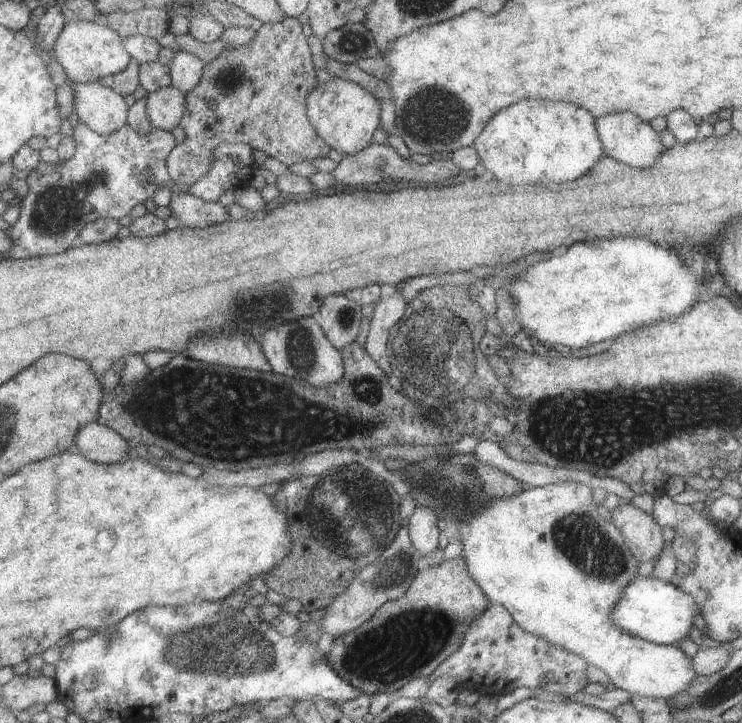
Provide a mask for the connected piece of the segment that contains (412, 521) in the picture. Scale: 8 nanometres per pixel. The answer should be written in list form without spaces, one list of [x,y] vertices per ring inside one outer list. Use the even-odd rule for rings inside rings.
[[[429,505],[417,506],[409,519],[410,537],[415,546],[420,550],[424,564],[427,562],[425,556],[437,550],[439,546],[439,524],[437,524],[438,512]]]

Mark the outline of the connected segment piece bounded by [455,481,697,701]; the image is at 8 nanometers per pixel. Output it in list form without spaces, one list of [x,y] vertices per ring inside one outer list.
[[[561,481],[559,483],[551,483],[542,487],[534,487],[530,490],[522,490],[515,493],[513,496],[499,497],[498,499],[490,500],[486,506],[474,512],[462,521],[457,520],[457,533],[463,543],[463,554],[468,564],[469,572],[475,579],[475,582],[486,592],[489,600],[492,603],[504,604],[509,612],[512,612],[513,620],[525,632],[533,633],[534,635],[543,637],[546,641],[559,645],[566,651],[578,654],[582,659],[585,659],[587,666],[595,666],[600,668],[609,678],[609,681],[618,689],[623,689],[632,695],[640,695],[651,698],[664,698],[666,701],[671,699],[676,694],[685,692],[695,680],[696,672],[692,669],[692,658],[688,657],[676,645],[656,645],[655,643],[638,639],[621,632],[608,617],[609,611],[613,604],[617,602],[622,588],[629,582],[637,578],[641,578],[637,573],[639,563],[637,559],[629,552],[625,546],[621,532],[613,523],[609,523],[597,513],[597,505],[591,497],[591,488],[588,488],[582,483],[574,483]]]

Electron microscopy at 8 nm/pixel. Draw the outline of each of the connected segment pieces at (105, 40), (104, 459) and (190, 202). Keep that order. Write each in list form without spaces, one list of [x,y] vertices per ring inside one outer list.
[[[94,21],[68,22],[61,32],[54,54],[67,72],[68,79],[75,84],[95,82],[107,76],[124,72],[131,63],[132,57],[123,44],[123,36],[109,24]]]
[[[100,422],[89,423],[76,438],[76,449],[93,462],[102,465],[124,463],[129,458],[130,444],[120,432]]]
[[[174,194],[168,208],[185,227],[205,229],[232,217],[220,202],[205,201],[193,194]]]

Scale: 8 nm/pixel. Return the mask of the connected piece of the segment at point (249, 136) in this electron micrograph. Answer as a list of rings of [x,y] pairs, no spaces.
[[[287,17],[283,22],[265,23],[253,40],[241,46],[227,46],[219,58],[206,64],[199,86],[187,94],[189,106],[181,124],[186,139],[177,144],[168,159],[173,181],[181,186],[206,181],[215,164],[215,150],[221,148],[221,144],[250,145],[286,166],[328,156],[331,148],[308,116],[308,98],[321,82],[317,81],[318,69],[313,65],[313,52],[307,38],[303,24],[296,17]]]

